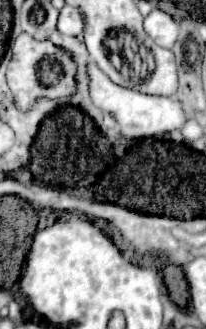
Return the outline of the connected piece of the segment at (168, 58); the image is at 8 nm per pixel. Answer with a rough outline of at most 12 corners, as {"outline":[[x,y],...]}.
{"outline":[[153,43],[155,71],[143,91],[171,97],[177,91],[177,65],[171,51]]}

